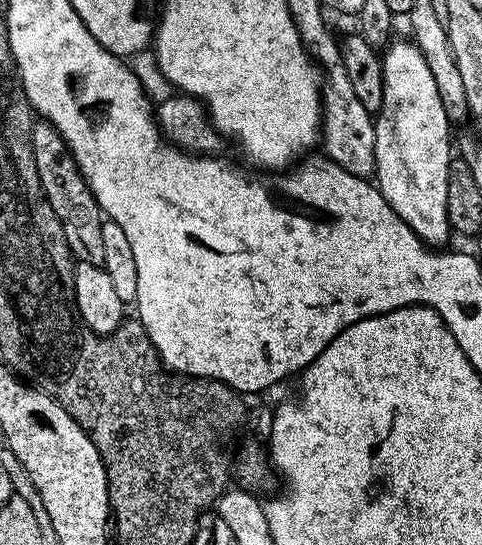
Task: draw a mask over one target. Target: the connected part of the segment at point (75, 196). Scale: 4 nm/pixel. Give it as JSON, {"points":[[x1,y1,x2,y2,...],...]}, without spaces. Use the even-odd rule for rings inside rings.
{"points":[[45,120,37,121,30,131,33,140,33,154,36,160,37,175,48,204,52,204,52,212,56,212,56,220,60,220,60,228,64,228,64,240,68,240,70,253,79,262,104,264,104,232,102,224,104,215,98,201,92,196,84,176,79,172,75,158,66,141,53,125]]}

